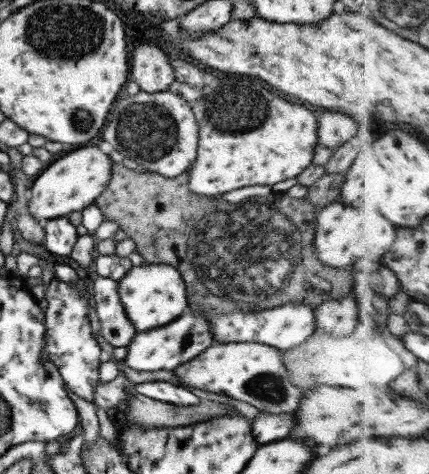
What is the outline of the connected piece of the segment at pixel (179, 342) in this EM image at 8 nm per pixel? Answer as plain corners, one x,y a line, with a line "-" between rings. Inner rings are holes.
189,312
177,318
173,324
167,324
165,328
155,328
153,332
136,334
127,346
128,351
124,362
135,371
173,370
179,364
185,364
191,358
199,356
211,344
213,344
213,332
205,316

